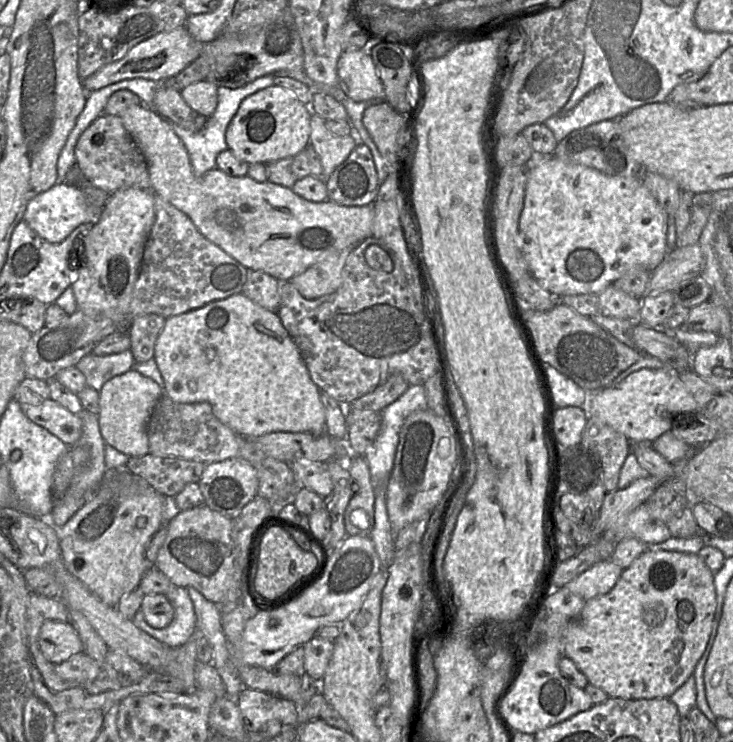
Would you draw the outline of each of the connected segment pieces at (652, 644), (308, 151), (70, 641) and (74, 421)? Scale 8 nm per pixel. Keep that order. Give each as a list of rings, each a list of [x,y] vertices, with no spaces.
[[[646,549],[628,568],[622,571],[615,586],[609,592],[585,601],[579,616],[569,622],[564,632],[564,656],[575,663],[578,670],[586,676],[590,684],[602,689],[610,698],[669,698],[693,674],[706,649],[717,606],[714,574],[698,554]]]
[[[309,144],[300,153],[279,161],[265,164],[268,180],[288,188],[306,176],[323,178],[319,155]]]
[[[44,621],[39,631],[39,647],[46,660],[55,665],[83,651],[80,637],[69,621]]]
[[[52,399],[39,405],[21,404],[21,409],[32,422],[48,430],[69,447],[76,444],[81,437],[80,416]]]

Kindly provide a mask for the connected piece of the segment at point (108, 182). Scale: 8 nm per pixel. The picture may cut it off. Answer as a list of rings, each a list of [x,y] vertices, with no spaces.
[[[106,113],[98,116],[80,135],[75,146],[75,158],[87,183],[109,195],[125,187],[151,190],[145,157],[123,126],[120,116]]]

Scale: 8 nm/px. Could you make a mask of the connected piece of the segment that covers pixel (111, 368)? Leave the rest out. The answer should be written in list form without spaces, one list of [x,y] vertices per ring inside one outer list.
[[[131,350],[105,356],[90,353],[77,364],[86,378],[87,387],[101,391],[103,385],[115,376],[131,370],[135,364]]]

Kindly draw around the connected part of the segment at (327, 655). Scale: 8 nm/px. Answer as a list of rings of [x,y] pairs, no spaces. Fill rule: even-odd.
[[[313,637],[304,644],[304,673],[308,681],[320,683],[334,650],[334,641]]]

